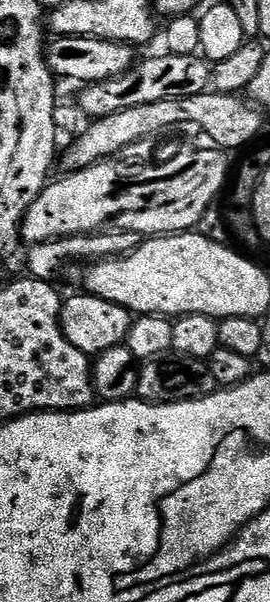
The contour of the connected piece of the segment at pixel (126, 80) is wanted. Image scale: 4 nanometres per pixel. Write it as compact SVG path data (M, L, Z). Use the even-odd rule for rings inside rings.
M161 54L151 60L135 63L124 74L108 78L99 84L87 84L81 89L78 104L90 118L120 114L120 110L132 110L132 106L148 106L148 102L164 102L192 98L207 91L212 84L212 64L205 56L171 56Z

